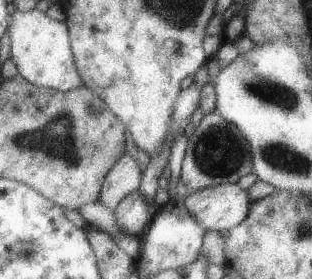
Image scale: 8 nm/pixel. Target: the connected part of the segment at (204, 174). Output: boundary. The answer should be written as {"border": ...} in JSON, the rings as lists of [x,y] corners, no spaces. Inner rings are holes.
{"border":[[[215,108],[203,115],[197,127],[188,136],[186,154],[182,162],[181,180],[189,191],[216,186],[219,184],[237,184],[239,179],[253,171],[252,153],[249,142],[233,123],[225,121]]]}

